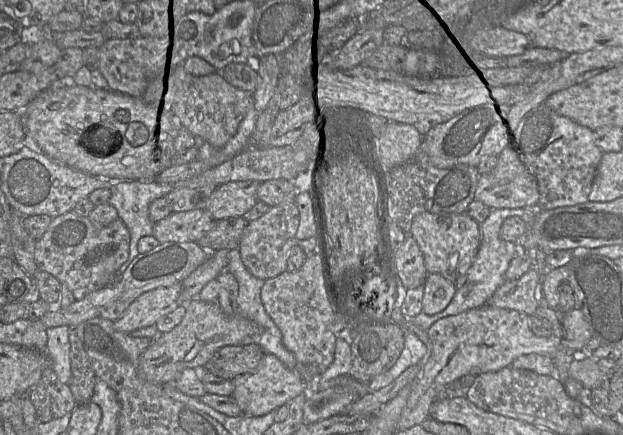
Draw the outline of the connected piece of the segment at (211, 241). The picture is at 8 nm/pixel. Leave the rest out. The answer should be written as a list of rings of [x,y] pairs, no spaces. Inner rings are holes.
[[[244,216],[217,220],[197,243],[209,253],[237,249],[249,223]]]

